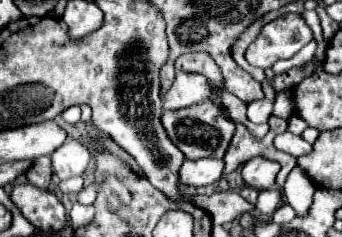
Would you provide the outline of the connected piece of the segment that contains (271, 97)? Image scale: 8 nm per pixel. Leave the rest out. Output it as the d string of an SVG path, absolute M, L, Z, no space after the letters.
M271 68L266 69L264 72L266 79L261 83L261 85L266 89L266 97L247 104L246 116L255 124L268 122L268 119L273 112L273 104L276 97L276 92L270 84L276 75Z

